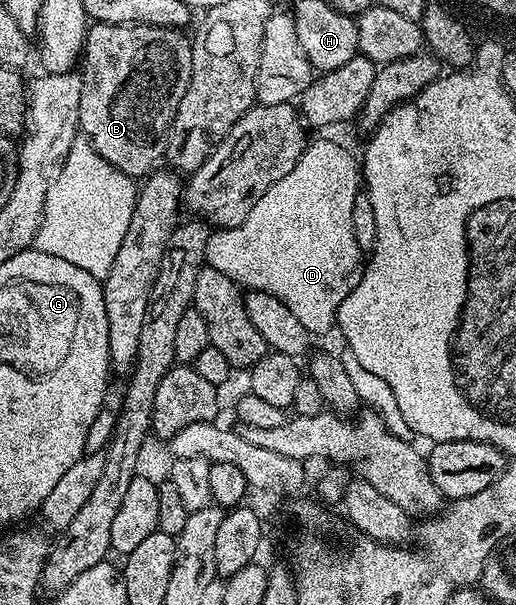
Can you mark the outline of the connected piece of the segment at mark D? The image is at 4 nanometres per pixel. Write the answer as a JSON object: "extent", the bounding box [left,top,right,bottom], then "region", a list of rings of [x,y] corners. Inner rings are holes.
{"extent":[205,139,363,336],"region":[[[317,139],[314,143],[312,140],[306,146],[305,152],[299,157],[295,169],[291,169],[291,173],[287,173],[287,177],[283,177],[283,181],[275,181],[275,185],[271,185],[271,189],[267,189],[267,193],[263,193],[263,197],[259,197],[259,201],[255,201],[251,213],[247,213],[247,221],[243,221],[232,229],[225,229],[220,233],[210,234],[207,241],[207,249],[205,250],[205,262],[208,266],[219,269],[219,273],[227,276],[232,283],[251,291],[265,291],[268,295],[273,295],[279,301],[283,301],[283,305],[287,305],[287,309],[291,309],[291,313],[295,313],[295,317],[299,317],[299,321],[314,336],[321,335],[324,331],[330,330],[332,332],[337,322],[339,305],[343,303],[347,293],[351,293],[355,289],[355,285],[361,279],[363,270],[363,252],[360,245],[355,241],[355,233],[351,229],[351,209],[355,205],[358,194],[358,160],[356,163],[339,144],[332,143],[329,139]]]}

